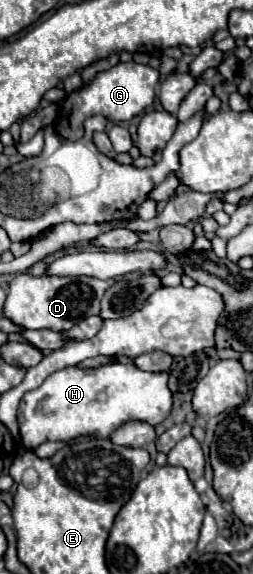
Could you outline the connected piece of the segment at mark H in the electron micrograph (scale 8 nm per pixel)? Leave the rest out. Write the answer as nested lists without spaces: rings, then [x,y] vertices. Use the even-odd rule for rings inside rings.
[[[108,363],[96,369],[66,367],[52,373],[38,389],[28,391],[18,407],[20,437],[34,451],[46,441],[70,441],[80,435],[108,437],[126,421],[162,423],[172,409],[172,393],[166,373],[140,371],[134,363]]]

